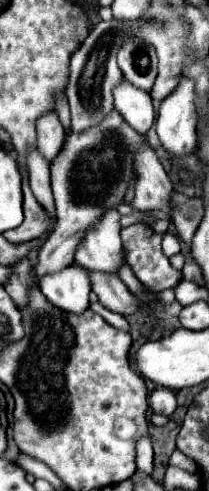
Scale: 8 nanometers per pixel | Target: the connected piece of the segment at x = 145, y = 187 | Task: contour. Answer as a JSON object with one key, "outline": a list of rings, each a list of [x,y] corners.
{"outline":[[[144,140],[136,152],[134,174],[136,174],[136,196],[130,206],[136,212],[162,210],[170,214],[168,198],[172,194],[172,182],[166,170],[162,168],[156,152],[150,148],[148,140]]]}

